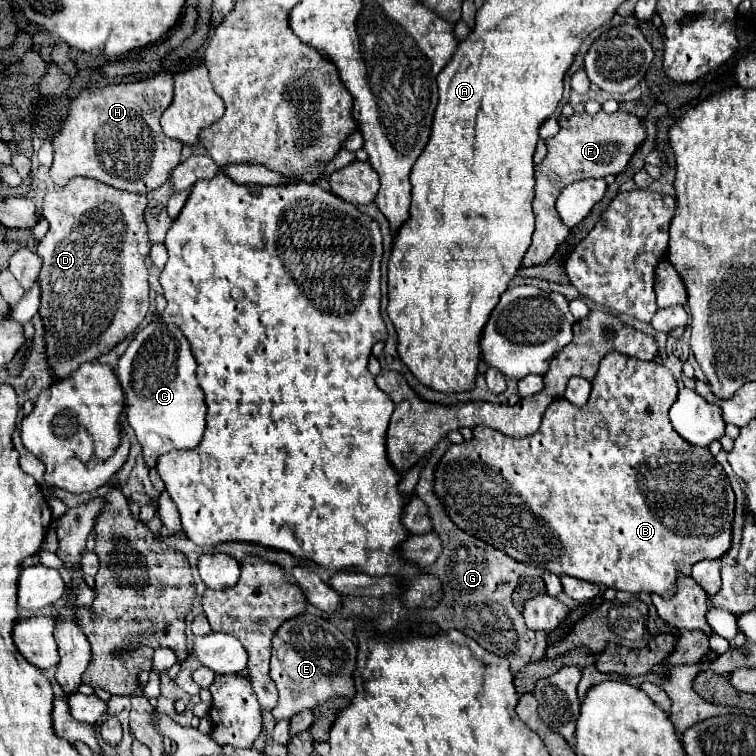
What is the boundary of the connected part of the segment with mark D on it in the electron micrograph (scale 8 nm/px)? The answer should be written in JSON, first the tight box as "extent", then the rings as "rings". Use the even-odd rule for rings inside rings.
{"extent":[38,177,150,379],"rings":[[[84,177],[70,179],[62,189],[46,193],[44,219],[50,223],[50,231],[38,245],[38,255],[42,257],[40,317],[46,327],[46,357],[58,379],[68,377],[82,363],[108,353],[126,337],[126,329],[134,331],[144,321],[150,307],[146,267],[150,241],[144,225],[144,209],[144,193],[120,191]]]}

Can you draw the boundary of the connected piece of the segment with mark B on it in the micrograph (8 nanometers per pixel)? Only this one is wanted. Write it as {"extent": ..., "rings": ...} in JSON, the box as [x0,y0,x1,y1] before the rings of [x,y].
{"extent":[434,353,734,597],"rings":[[[608,353],[600,361],[598,373],[592,379],[588,409],[576,409],[570,401],[566,401],[564,397],[558,397],[544,411],[540,429],[534,435],[524,439],[506,437],[500,431],[484,425],[474,427],[474,437],[470,441],[464,441],[460,445],[450,445],[442,455],[442,459],[438,461],[436,473],[434,473],[436,477],[434,493],[442,501],[446,515],[458,529],[482,541],[488,541],[492,547],[500,549],[502,553],[510,555],[520,563],[540,567],[556,575],[570,575],[590,583],[606,585],[618,591],[630,591],[630,593],[648,591],[648,593],[658,593],[662,597],[670,597],[672,591],[676,591],[676,571],[690,575],[690,569],[696,561],[718,559],[730,549],[732,519],[734,519],[734,493],[722,465],[714,461],[714,457],[706,447],[690,445],[670,425],[668,409],[676,401],[676,393],[678,393],[678,387],[676,387],[674,375],[664,365],[654,361],[648,363],[634,357],[624,357],[622,353]]]}

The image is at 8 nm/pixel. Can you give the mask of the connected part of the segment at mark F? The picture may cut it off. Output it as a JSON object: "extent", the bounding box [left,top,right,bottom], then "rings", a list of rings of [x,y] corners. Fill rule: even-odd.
{"extent":[522,111,646,267],"rings":[[[604,111],[596,115],[574,113],[568,119],[558,117],[558,123],[560,123],[558,135],[546,141],[548,145],[546,159],[540,165],[536,165],[536,191],[534,191],[534,205],[532,205],[536,215],[536,231],[532,237],[532,245],[528,247],[522,259],[522,265],[526,267],[546,263],[570,233],[570,227],[564,225],[564,221],[560,219],[554,207],[560,191],[578,179],[586,179],[586,177],[602,179],[606,175],[618,175],[620,171],[624,171],[632,153],[646,137],[642,121],[636,115],[622,113],[622,111],[616,111],[612,115],[606,115]]]}

